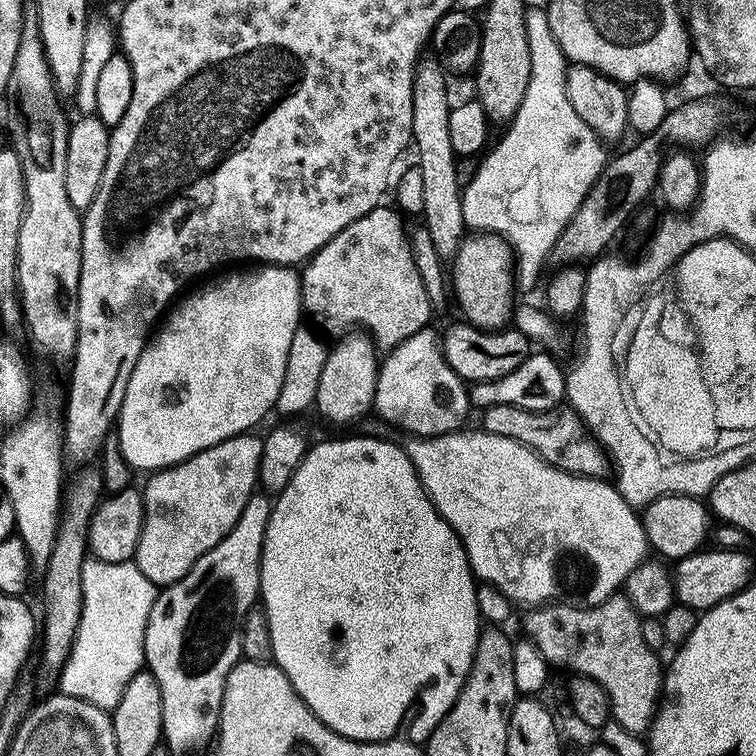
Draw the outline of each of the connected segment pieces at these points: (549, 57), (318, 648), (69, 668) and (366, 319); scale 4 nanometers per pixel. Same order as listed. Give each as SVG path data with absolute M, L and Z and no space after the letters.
M529 7L525 11L526 18L526 38L530 42L530 86L526 86L526 98L522 98L522 106L518 106L518 114L512 119L511 124L507 125L504 137L496 144L496 149L479 162L478 167L468 180L469 184L465 183L462 188L461 200L463 202L463 218L465 225L476 232L494 233L497 236L503 237L510 247L512 247L513 255L516 261L516 270L519 277L522 279L534 279L538 274L538 268L545 265L551 248L553 248L557 238L563 232L564 227L570 222L571 216L575 214L579 207L582 206L583 199L586 198L587 192L595 184L595 180L600 174L604 165L608 163L609 153L604 153L605 145L591 130L590 126L582 122L582 118L578 116L577 111L573 106L570 106L570 99L565 93L568 68L566 67L566 57L563 50L558 46L558 42L554 38L554 34L550 30L550 22L548 21L547 11L543 7Z
M348 436L345 440L313 443L304 453L304 461L298 470L294 470L294 478L290 478L287 486L275 497L260 559L259 594L270 626L272 660L284 671L308 709L340 736L351 740L390 740L401 731L404 715L416 703L447 706L455 702L472 669L476 643L482 631L477 585L458 534L432 505L432 499L426 494L410 458L399 443L391 444L376 436Z
M88 558L82 570L82 610L76 627L76 637L68 655L68 661L58 673L59 691L65 696L90 702L105 710L113 710L119 704L131 679L145 667L144 635L150 618L152 603L156 601L158 588L136 568L132 560L111 564L105 560Z
M377 206L362 214L362 218L350 222L350 226L334 234L334 238L307 261L306 268L312 272L302 276L302 304L307 315L309 312L315 324L326 333L340 336L349 328L361 326L372 337L377 349L391 350L408 336L429 327L431 320L428 319L434 312L434 305L426 294L422 274L418 274L410 232L407 227L404 229L405 217L395 207L384 207Z

